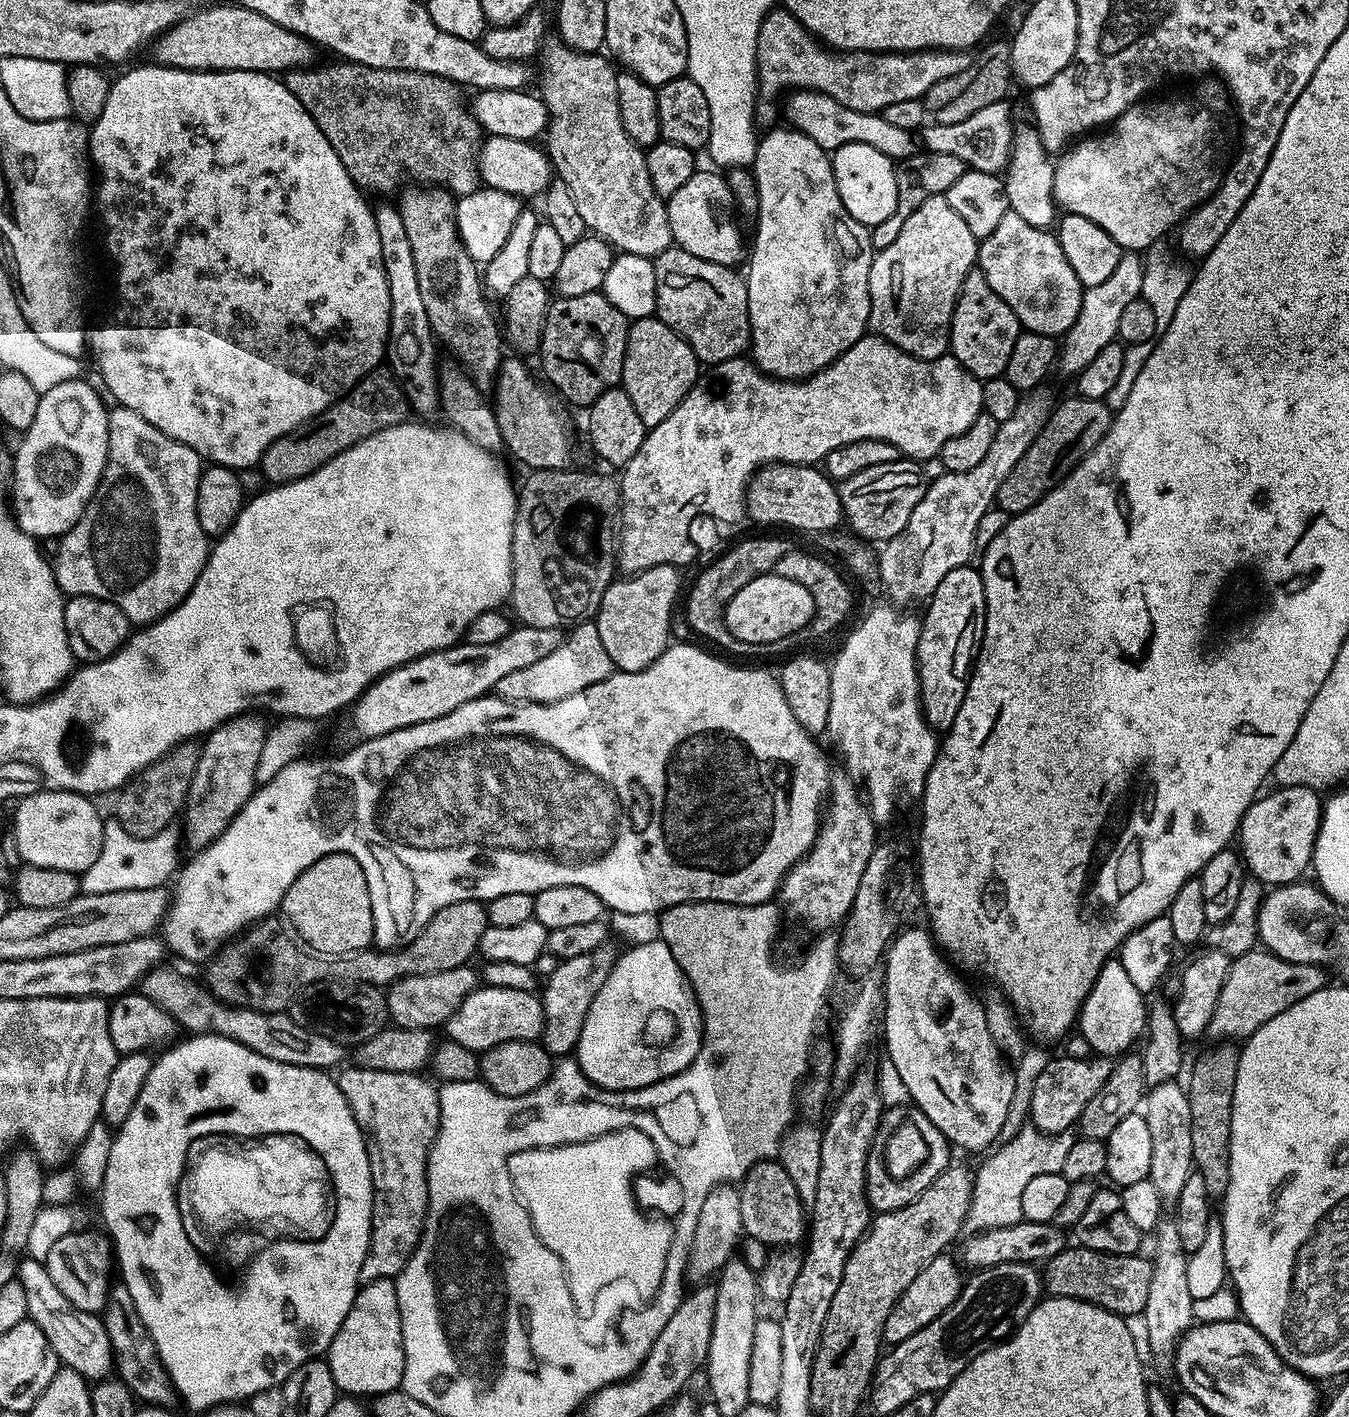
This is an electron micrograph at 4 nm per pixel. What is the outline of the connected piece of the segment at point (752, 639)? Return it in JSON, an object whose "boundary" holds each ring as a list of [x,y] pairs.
{"boundary":[[[769,574],[754,578],[750,586],[742,586],[742,590],[730,598],[724,611],[724,625],[741,645],[776,644],[803,628],[805,631],[815,614],[816,603],[806,586],[798,586],[798,582],[790,582],[790,578]]]}

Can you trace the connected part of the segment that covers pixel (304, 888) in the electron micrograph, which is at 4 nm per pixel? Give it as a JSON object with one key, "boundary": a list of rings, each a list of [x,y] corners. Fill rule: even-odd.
{"boundary":[[[344,852],[326,855],[303,871],[283,895],[279,911],[301,943],[317,955],[344,958],[363,953],[373,943],[368,876],[360,860]]]}

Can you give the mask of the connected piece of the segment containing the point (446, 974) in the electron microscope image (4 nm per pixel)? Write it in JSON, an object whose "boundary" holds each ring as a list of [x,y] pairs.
{"boundary":[[[472,966],[455,968],[454,970],[442,970],[438,974],[414,974],[413,976],[401,976],[393,984],[387,985],[386,999],[388,1001],[388,1015],[391,1023],[398,1028],[422,1028],[436,1030],[436,1027],[447,1025],[448,1019],[462,1006],[462,1002],[471,992],[478,987],[478,972]]]}

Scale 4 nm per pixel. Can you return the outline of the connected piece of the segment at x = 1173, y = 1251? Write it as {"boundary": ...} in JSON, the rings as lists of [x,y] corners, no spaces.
{"boundary":[[[1161,1219],[1152,1239],[1154,1239],[1154,1254],[1152,1253],[1150,1259],[1153,1270],[1142,1320],[1146,1324],[1146,1336],[1153,1354],[1169,1361],[1175,1355],[1180,1337],[1195,1321],[1192,1312],[1194,1299],[1190,1296],[1187,1285],[1188,1253],[1182,1250],[1178,1228],[1173,1219]]]}

